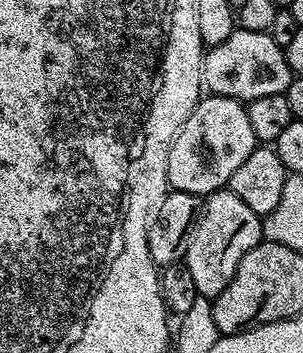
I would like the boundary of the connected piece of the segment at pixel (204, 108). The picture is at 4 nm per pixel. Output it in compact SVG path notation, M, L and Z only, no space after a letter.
M207 94L199 99L192 117L184 121L180 133L172 141L172 149L168 153L168 184L173 190L199 197L223 190L232 173L247 160L255 146L246 103L232 97Z

